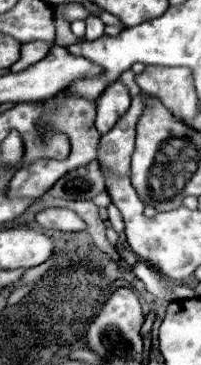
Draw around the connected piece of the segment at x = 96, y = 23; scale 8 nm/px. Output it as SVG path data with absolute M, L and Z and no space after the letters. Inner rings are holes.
M89 17L85 23L87 23L87 33L85 33L87 41L95 41L97 37L103 35L105 25L103 25L103 21L99 17Z

